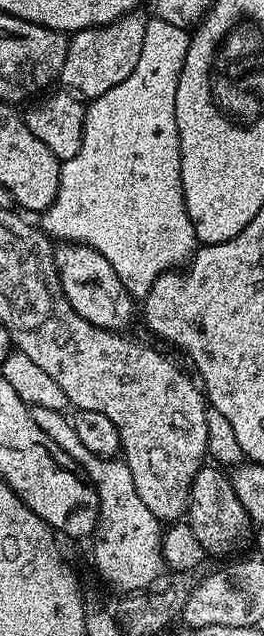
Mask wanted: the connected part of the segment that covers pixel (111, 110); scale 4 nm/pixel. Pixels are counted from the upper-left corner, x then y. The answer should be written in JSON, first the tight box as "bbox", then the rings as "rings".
{"bbox":[41,17,197,297],"rings":[[[158,17],[148,18],[145,45],[141,45],[141,58],[133,73],[121,85],[113,85],[101,97],[90,100],[81,147],[75,157],[61,163],[59,192],[41,215],[41,227],[48,236],[85,243],[101,253],[113,265],[126,291],[135,297],[146,295],[159,275],[182,268],[197,250],[195,226],[183,200],[179,130],[175,120],[177,81],[190,40],[188,28],[169,25],[169,21]]]}

